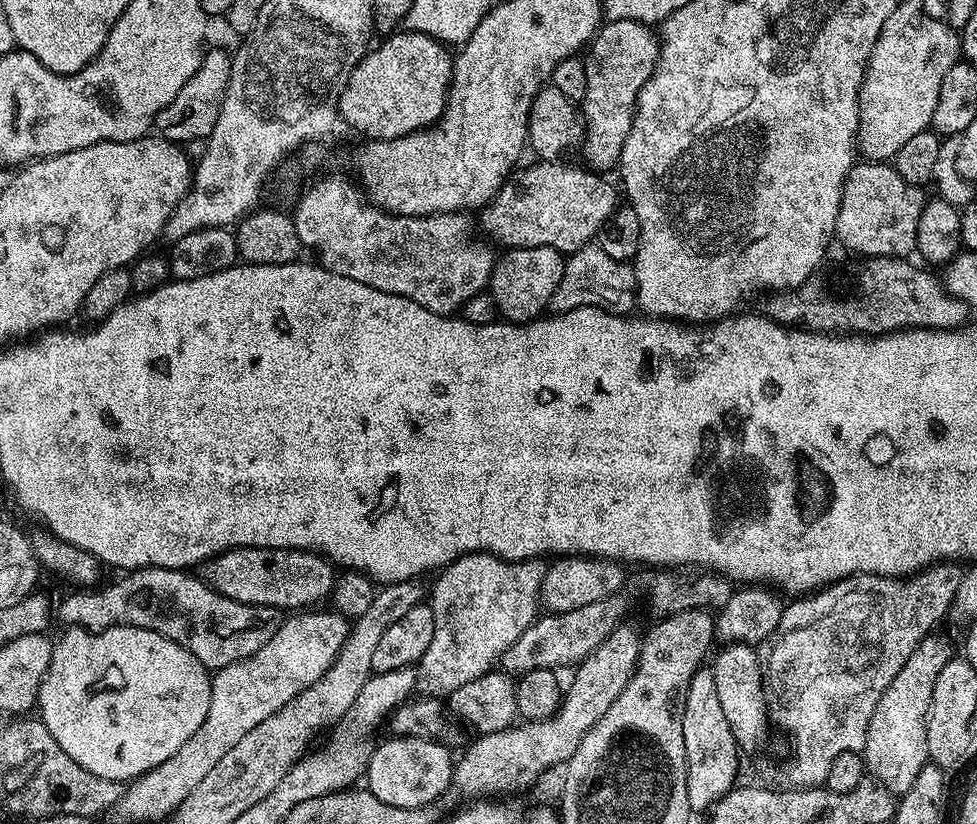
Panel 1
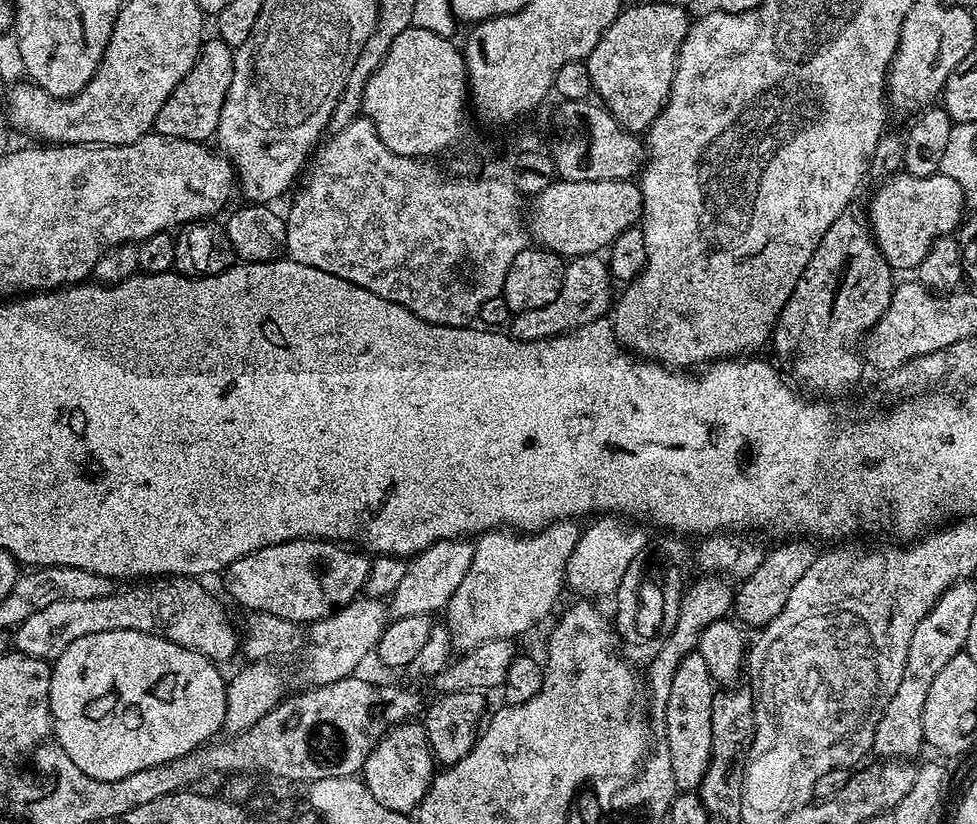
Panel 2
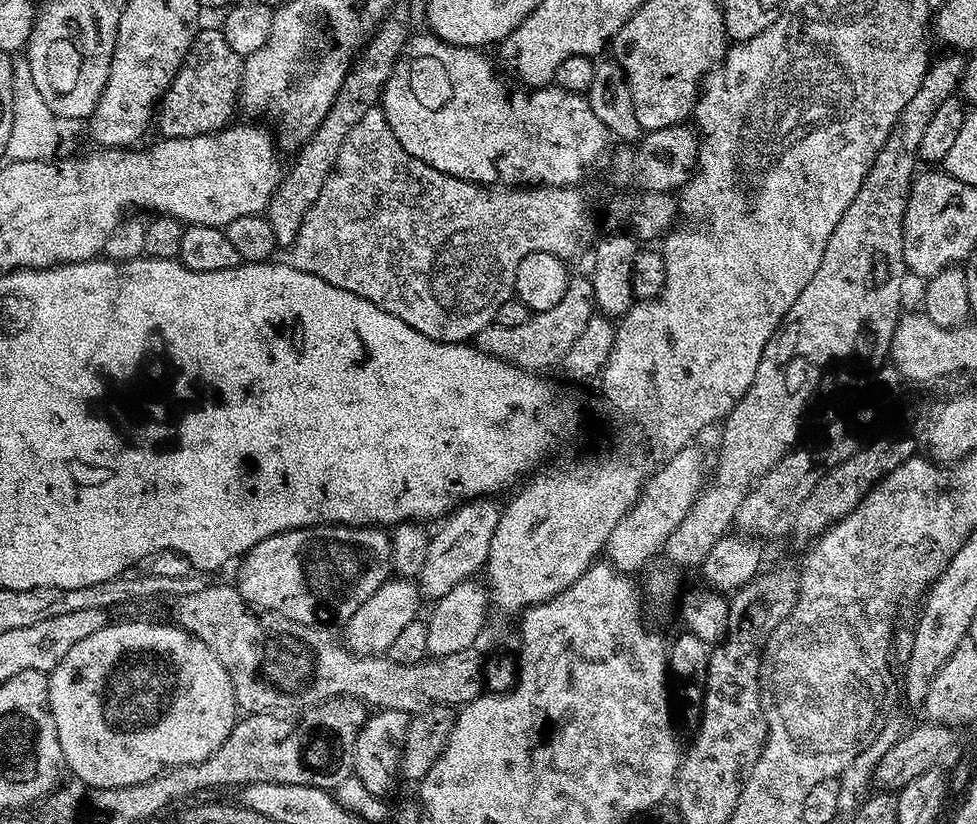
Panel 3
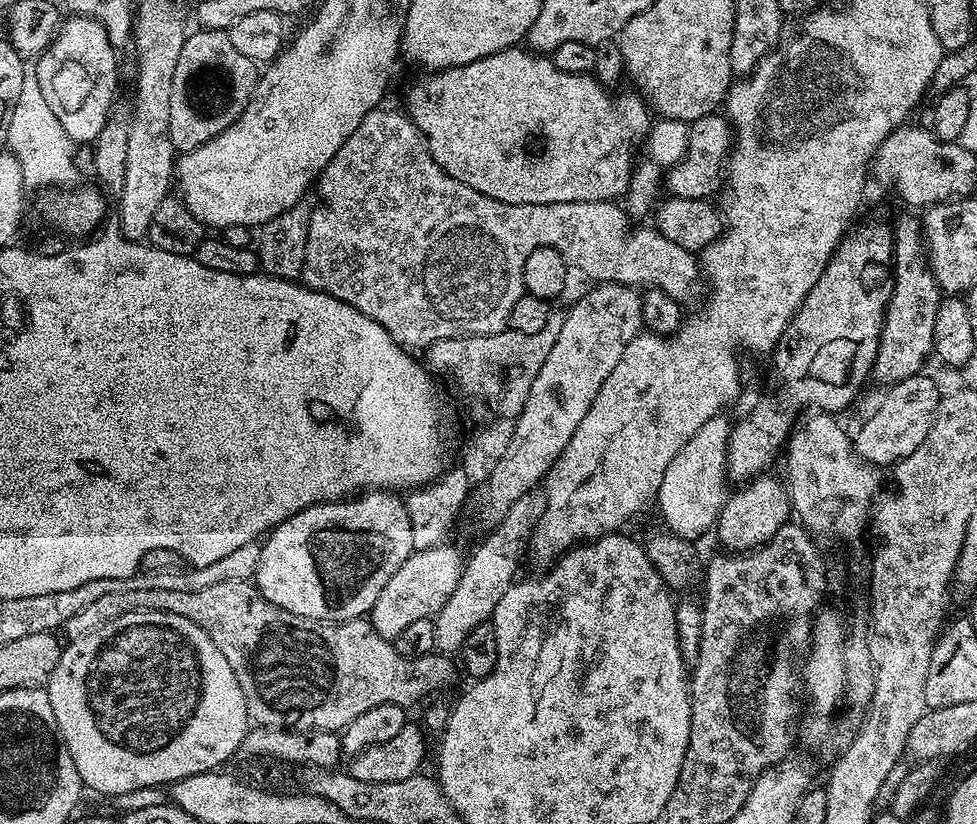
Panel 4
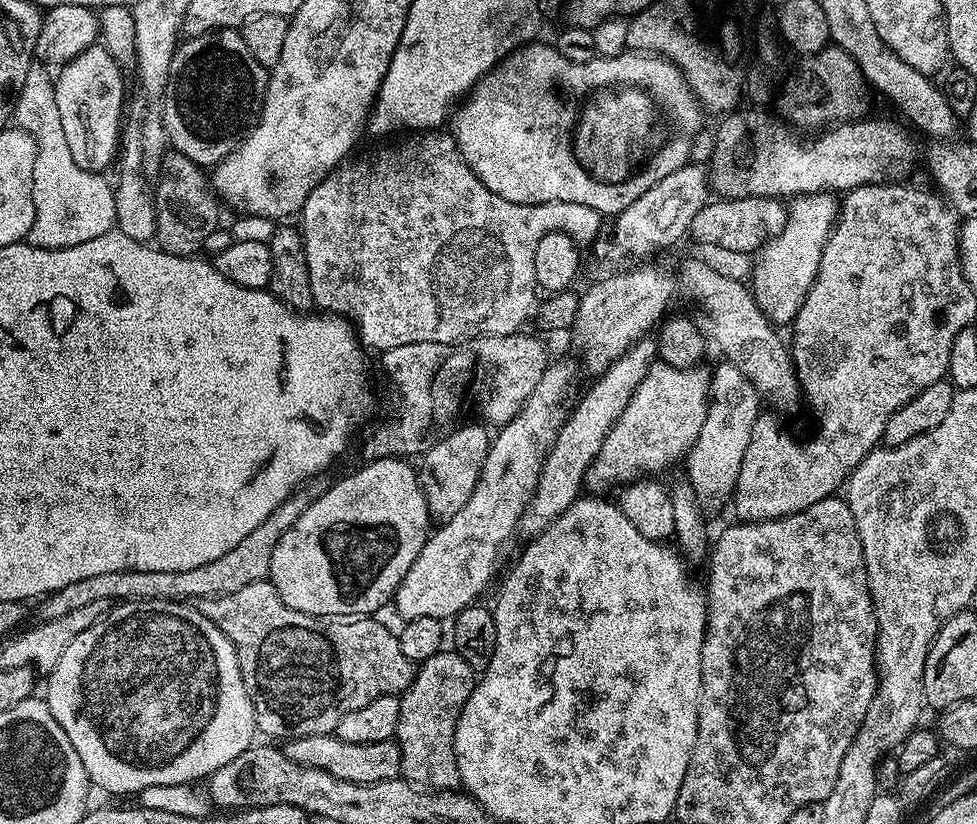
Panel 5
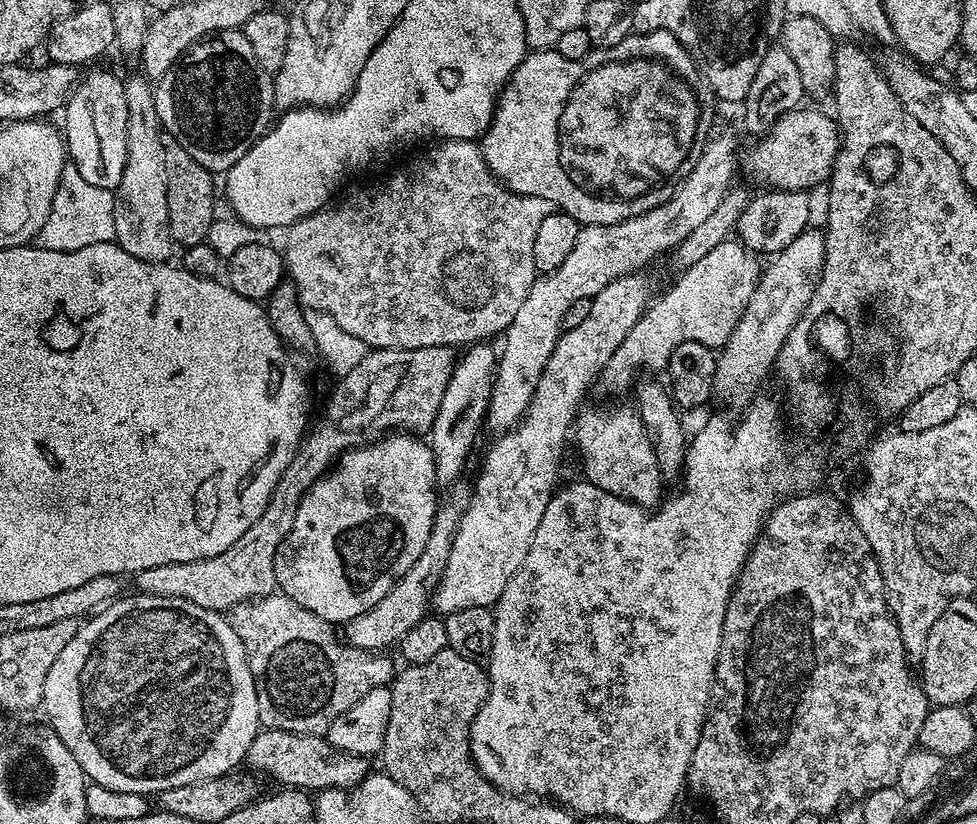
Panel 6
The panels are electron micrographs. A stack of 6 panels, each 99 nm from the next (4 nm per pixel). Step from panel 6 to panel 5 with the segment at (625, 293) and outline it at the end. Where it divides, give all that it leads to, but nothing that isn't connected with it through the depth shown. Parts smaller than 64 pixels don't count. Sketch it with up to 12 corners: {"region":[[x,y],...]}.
{"region":[[549,363],[495,433],[470,502],[396,588],[401,621],[481,599],[566,419]]}

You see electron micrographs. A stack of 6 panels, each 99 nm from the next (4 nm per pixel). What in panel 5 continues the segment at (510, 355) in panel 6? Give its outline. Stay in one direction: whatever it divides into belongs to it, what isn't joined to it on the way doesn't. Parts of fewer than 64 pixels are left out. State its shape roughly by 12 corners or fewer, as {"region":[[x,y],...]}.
{"region":[[666,173],[615,217],[601,258],[674,247],[709,200],[708,173]]}

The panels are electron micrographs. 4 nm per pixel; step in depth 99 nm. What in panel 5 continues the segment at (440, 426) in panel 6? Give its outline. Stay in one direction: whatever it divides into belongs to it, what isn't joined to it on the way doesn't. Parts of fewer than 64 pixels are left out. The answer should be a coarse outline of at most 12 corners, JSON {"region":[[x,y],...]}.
{"region":[[461,423],[419,461],[433,521],[470,502],[489,429]]}

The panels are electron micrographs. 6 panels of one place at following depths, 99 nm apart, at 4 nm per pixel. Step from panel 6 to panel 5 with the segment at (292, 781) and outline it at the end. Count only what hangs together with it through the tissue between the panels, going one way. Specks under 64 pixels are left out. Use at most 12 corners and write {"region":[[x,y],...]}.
{"region":[[335,734],[293,736],[289,759],[342,782],[400,776],[395,739],[346,742]]}

